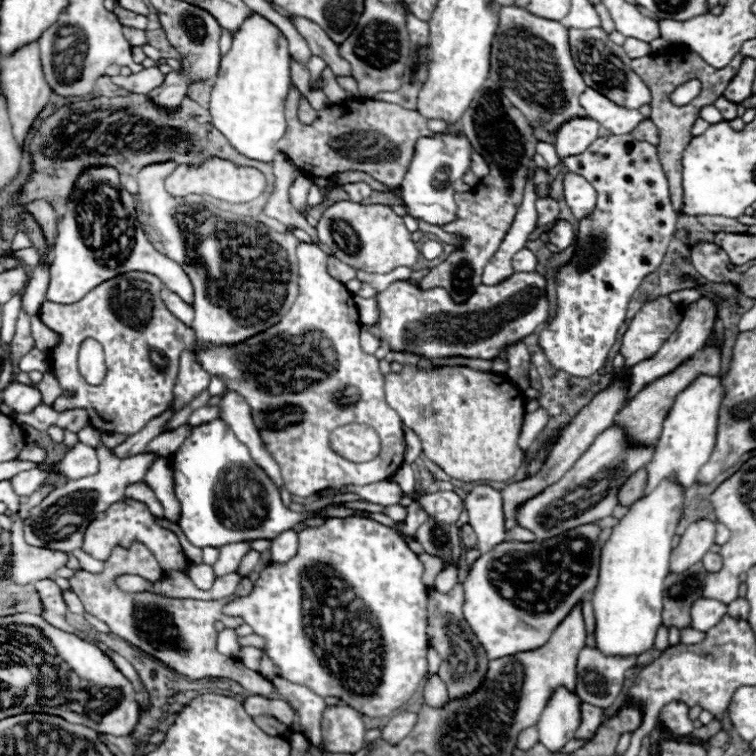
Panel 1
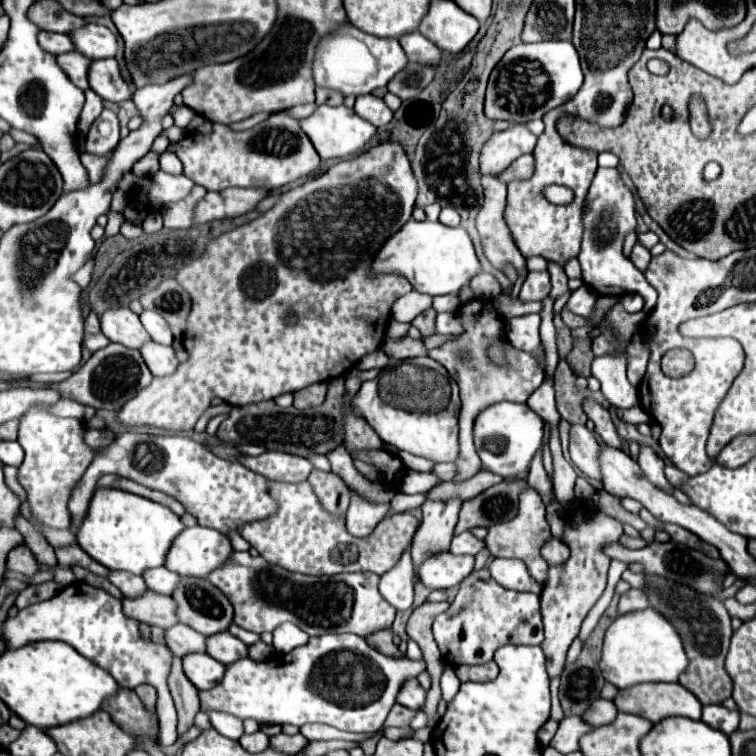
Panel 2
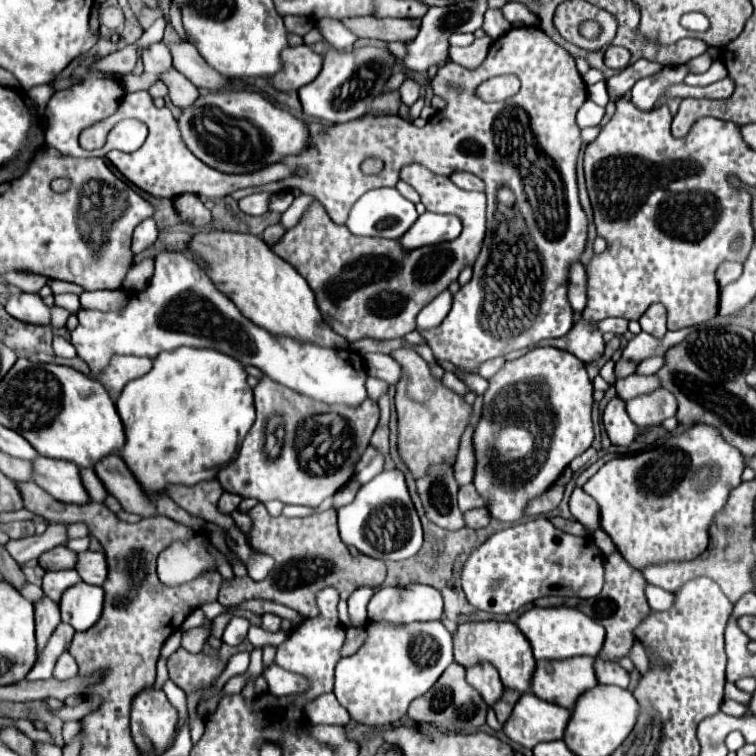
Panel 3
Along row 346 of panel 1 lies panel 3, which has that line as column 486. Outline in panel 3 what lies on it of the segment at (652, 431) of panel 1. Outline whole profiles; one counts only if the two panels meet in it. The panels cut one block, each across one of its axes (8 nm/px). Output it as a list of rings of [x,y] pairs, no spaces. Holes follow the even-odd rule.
[[[456,662],[450,666],[450,670],[446,670],[446,674],[442,674],[430,692],[416,698],[408,708],[408,716],[416,724],[434,724],[450,732],[472,732],[486,722],[486,714],[486,702],[482,702],[480,694],[466,682],[466,668]]]

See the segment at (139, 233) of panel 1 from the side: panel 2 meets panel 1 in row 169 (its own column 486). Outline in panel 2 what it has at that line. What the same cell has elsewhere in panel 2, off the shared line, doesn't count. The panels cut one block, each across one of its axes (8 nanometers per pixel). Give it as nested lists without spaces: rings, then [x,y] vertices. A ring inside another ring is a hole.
[[[548,40],[536,44],[518,44],[510,48],[492,70],[486,90],[486,116],[508,120],[512,124],[542,118],[548,110],[568,102],[582,86],[582,68],[578,52],[568,40]]]

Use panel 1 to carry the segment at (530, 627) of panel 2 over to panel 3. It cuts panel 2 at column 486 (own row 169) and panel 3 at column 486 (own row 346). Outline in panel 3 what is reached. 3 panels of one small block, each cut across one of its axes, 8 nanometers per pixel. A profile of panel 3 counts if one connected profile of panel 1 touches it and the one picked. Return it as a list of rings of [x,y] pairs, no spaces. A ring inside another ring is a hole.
[[[546,518],[530,520],[526,524],[518,524],[506,530],[496,532],[490,536],[480,548],[464,564],[462,572],[462,588],[466,592],[468,602],[476,610],[494,612],[494,614],[510,614],[542,596],[578,596],[578,598],[592,598],[598,596],[604,584],[604,556],[594,544],[590,536],[580,538],[566,534],[550,524]]]

